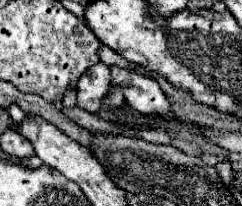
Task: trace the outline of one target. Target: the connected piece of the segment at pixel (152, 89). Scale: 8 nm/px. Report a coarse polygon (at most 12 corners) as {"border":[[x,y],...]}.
{"border":[[110,67],[112,85],[126,103],[148,117],[168,101],[158,83],[132,69]]}

